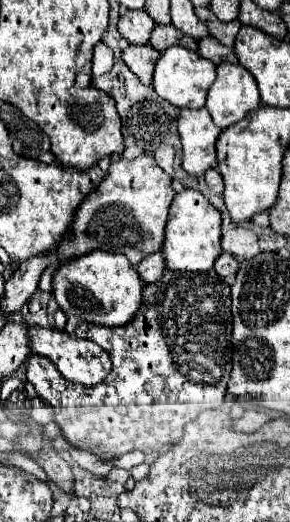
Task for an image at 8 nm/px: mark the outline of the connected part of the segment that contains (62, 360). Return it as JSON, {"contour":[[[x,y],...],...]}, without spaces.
{"contour":[[[27,325],[27,335],[31,335],[31,351],[37,355],[49,357],[57,365],[59,373],[73,383],[93,387],[97,383],[101,383],[111,371],[111,359],[109,359],[107,351],[103,351],[93,341],[69,337],[57,329],[47,329],[47,327],[39,327],[39,325]]]}

